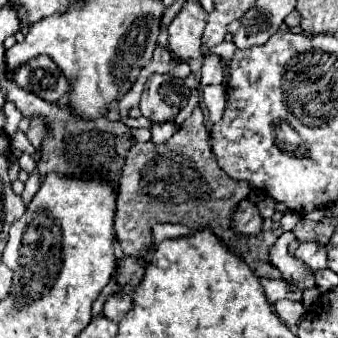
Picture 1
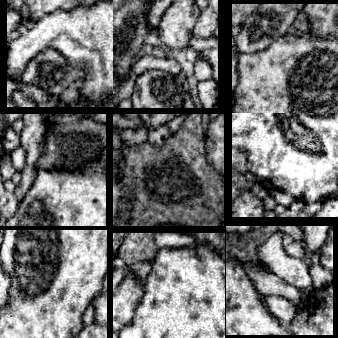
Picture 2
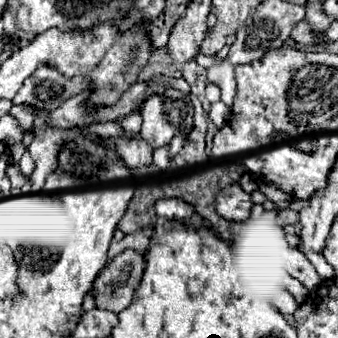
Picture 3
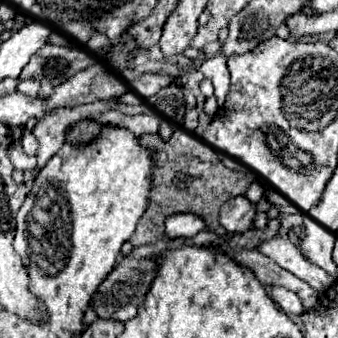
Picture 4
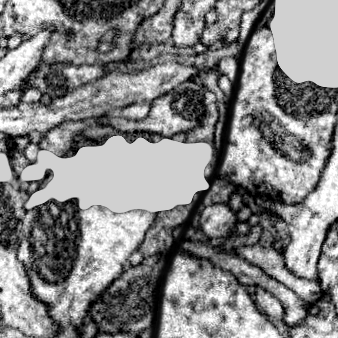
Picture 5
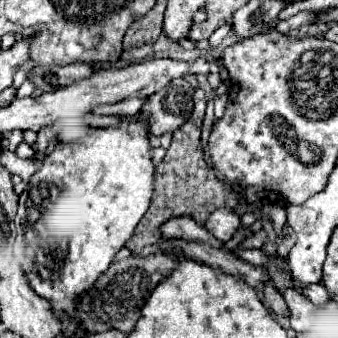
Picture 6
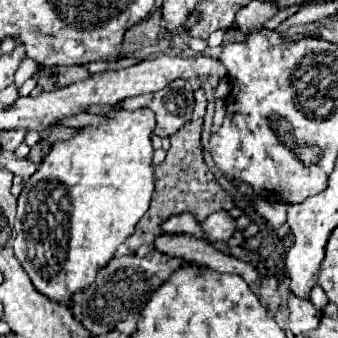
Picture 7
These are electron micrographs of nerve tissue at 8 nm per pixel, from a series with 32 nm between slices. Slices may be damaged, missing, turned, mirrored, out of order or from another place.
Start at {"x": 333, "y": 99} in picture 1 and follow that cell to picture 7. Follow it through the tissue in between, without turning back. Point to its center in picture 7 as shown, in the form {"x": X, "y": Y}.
{"x": 287, "y": 111}

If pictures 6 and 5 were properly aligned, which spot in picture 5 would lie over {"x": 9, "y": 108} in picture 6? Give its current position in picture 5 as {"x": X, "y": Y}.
{"x": 16, "y": 110}

